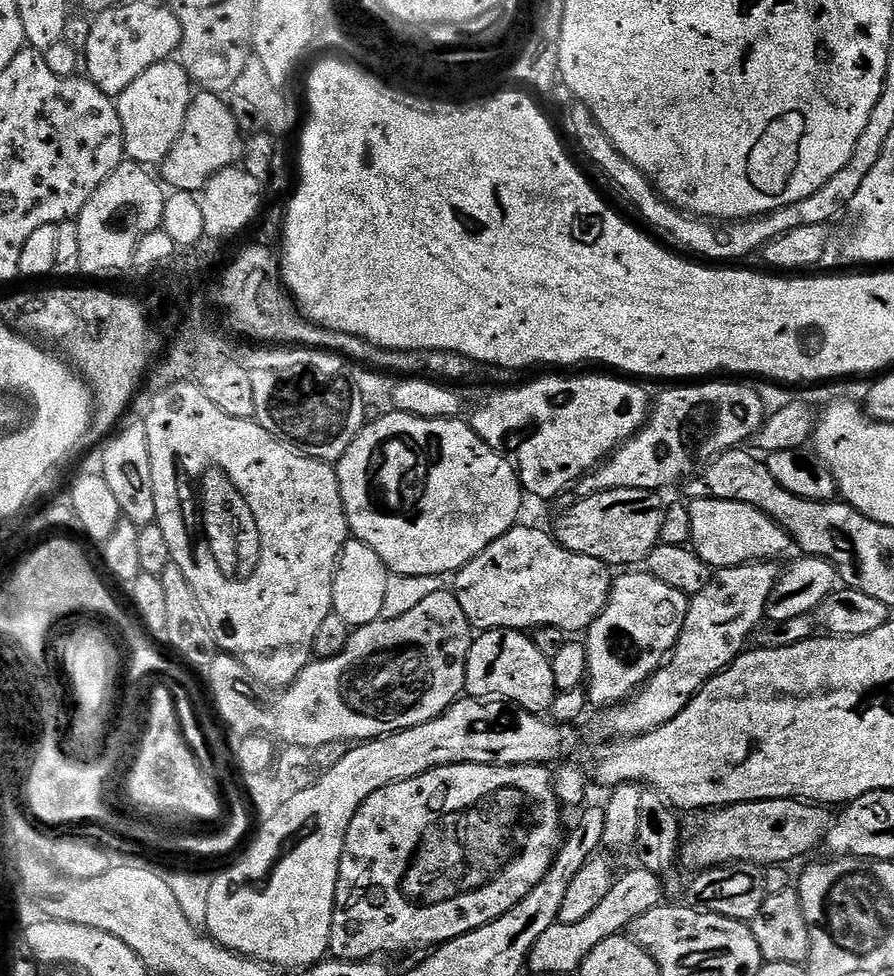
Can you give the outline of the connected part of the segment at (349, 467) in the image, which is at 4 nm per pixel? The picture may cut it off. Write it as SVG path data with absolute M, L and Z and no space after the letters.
M389 411L389 416L380 416L376 421L365 423L363 430L350 442L350 450L335 465L336 476L340 480L342 490L342 502L346 510L348 527L351 535L357 540L366 542L378 558L388 567L392 574L426 574L427 576L447 577L446 574L455 574L465 568L471 560L478 558L494 538L502 538L506 530L517 527L519 518L519 506L522 504L524 489L520 487L520 478L516 474L513 461L505 456L500 456L492 447L472 429L471 423L460 418L449 418L447 420L431 420L425 416L411 416L408 412Z

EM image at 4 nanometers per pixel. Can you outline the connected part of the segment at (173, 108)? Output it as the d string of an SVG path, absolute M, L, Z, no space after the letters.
M179 62L155 64L142 78L134 78L116 100L116 109L122 118L125 157L133 164L163 164L186 122L186 110L193 95L194 85Z

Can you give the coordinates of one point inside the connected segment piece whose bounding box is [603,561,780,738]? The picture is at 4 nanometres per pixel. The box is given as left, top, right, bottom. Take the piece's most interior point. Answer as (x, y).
(731, 607)

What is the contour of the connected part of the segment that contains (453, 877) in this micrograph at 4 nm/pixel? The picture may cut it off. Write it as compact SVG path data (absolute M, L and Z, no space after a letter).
M447 764L418 778L399 780L370 794L370 798L362 802L358 814L354 814L354 822L350 822L350 830L344 839L342 862L338 870L336 909L330 930L331 955L338 960L370 960L383 957L383 952L412 952L415 948L428 950L470 930L478 930L478 926L486 926L494 922L494 918L502 918L502 914L514 910L514 906L518 906L518 902L522 902L522 898L526 898L526 894L530 894L530 890L534 890L550 870L562 843L560 811L562 805L556 799L553 773L543 764Z

